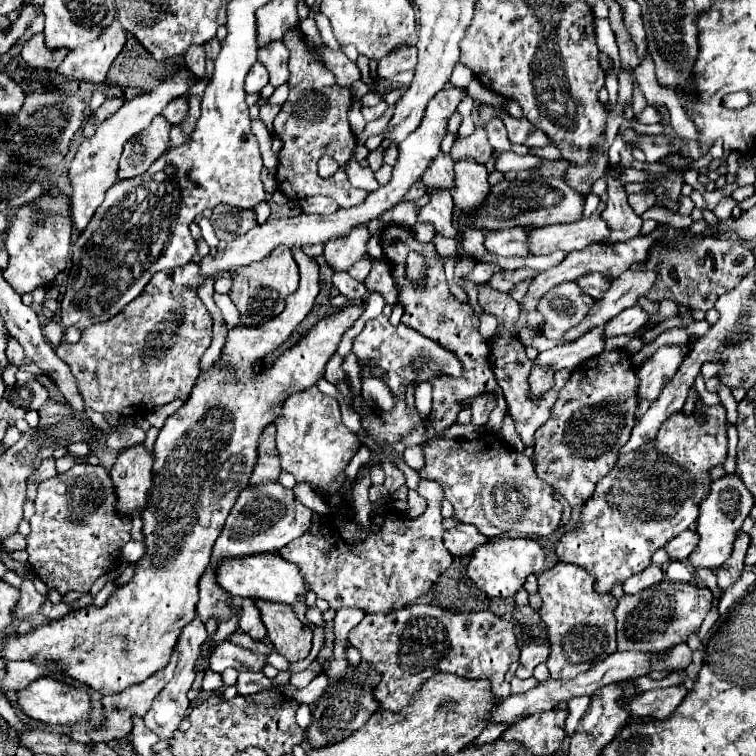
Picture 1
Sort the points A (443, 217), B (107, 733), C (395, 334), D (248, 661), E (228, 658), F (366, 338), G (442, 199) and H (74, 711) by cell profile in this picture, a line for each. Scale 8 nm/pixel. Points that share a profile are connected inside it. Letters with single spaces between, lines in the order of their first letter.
A G
B
C F
D E
H

